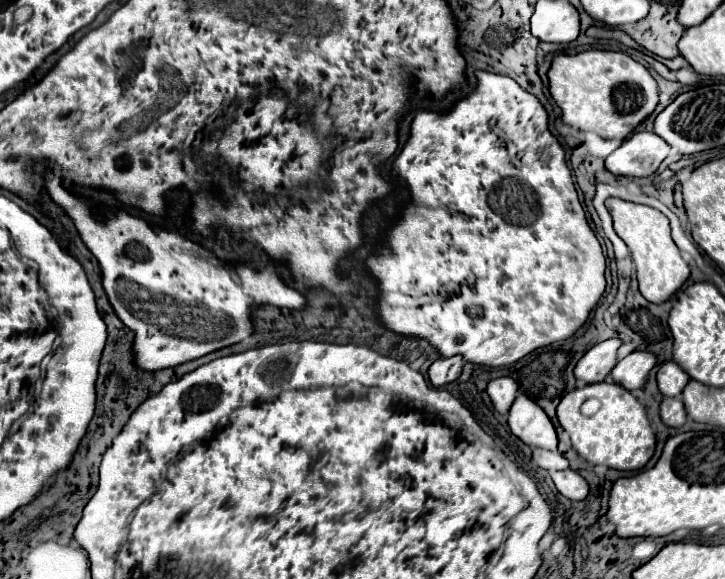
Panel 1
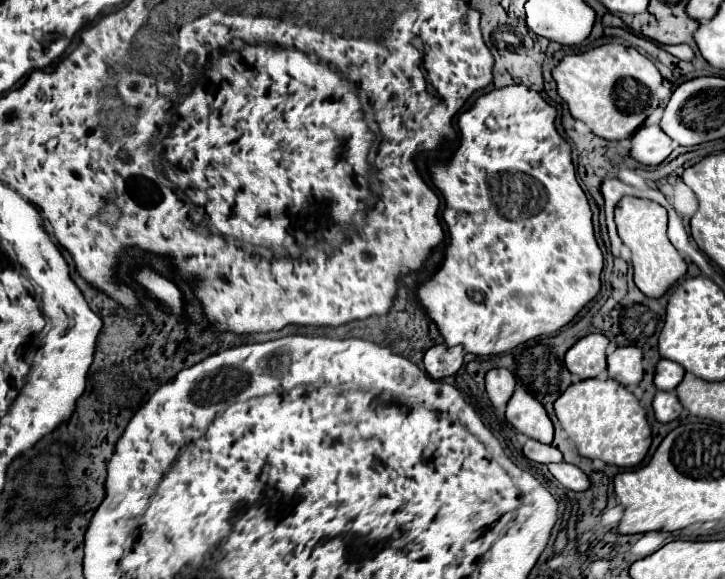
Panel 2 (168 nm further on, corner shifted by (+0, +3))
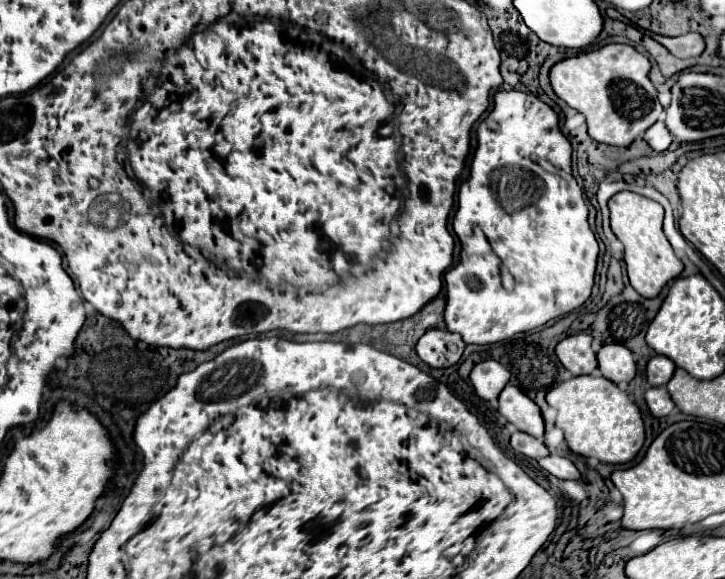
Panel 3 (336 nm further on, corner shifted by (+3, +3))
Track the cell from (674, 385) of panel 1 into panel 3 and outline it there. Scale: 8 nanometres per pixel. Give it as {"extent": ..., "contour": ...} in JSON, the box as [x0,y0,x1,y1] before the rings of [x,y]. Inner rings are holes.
{"extent":[647,355,675,387],"contour":[[[655,355],[647,363],[647,383],[649,387],[661,387],[665,385],[675,373],[675,363],[669,357]]]}

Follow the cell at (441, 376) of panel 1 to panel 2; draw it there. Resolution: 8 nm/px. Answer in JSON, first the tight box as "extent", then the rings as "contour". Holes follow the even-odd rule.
{"extent":[424,345,464,379],"contour":[[[434,345],[424,355],[424,369],[432,379],[444,379],[448,375],[456,375],[462,367],[464,349],[460,345],[448,347],[448,345]]]}

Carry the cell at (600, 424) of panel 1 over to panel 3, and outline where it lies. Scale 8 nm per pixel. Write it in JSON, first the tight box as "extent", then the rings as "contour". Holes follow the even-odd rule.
{"extent":[547,375,643,463],"contour":[[[579,375],[551,387],[547,403],[557,409],[555,425],[563,429],[565,441],[573,453],[597,457],[603,463],[629,463],[643,447],[643,419],[639,407],[609,379]]]}

